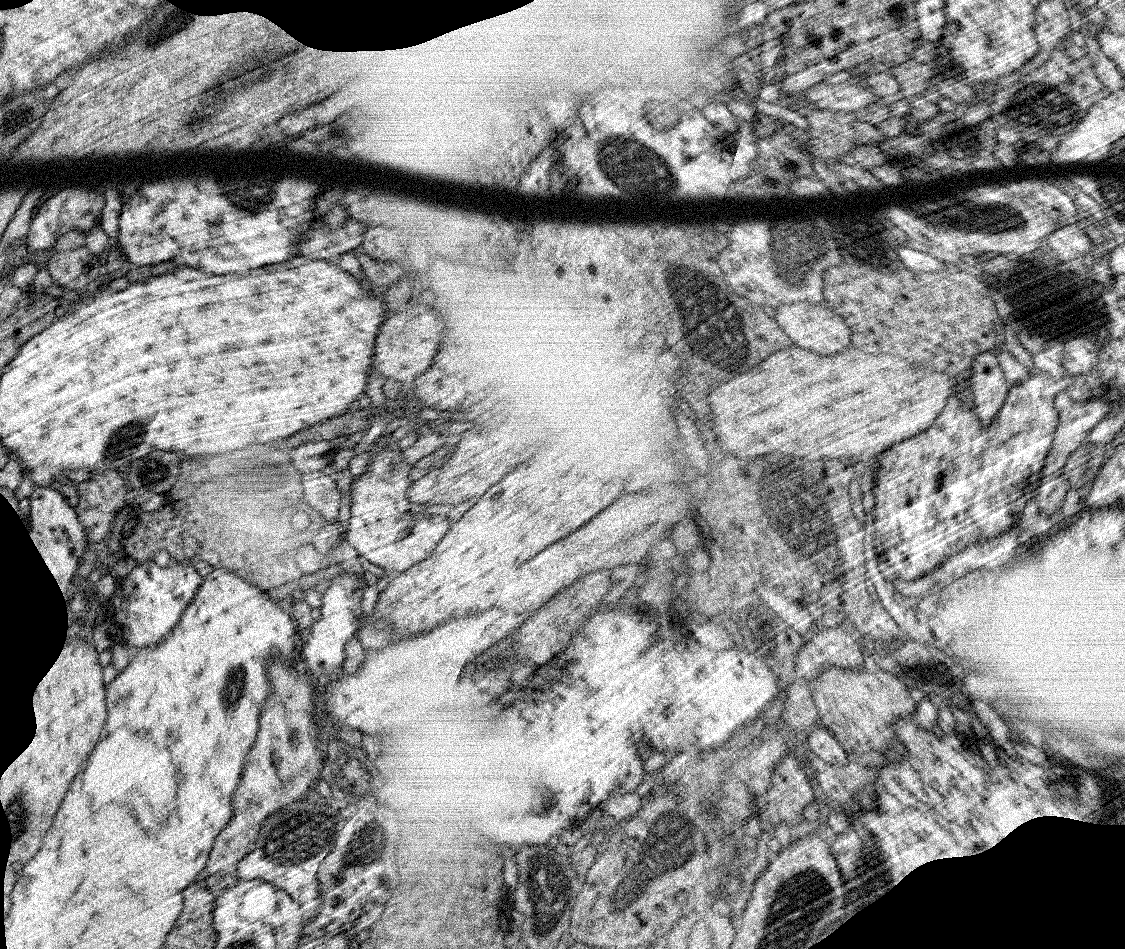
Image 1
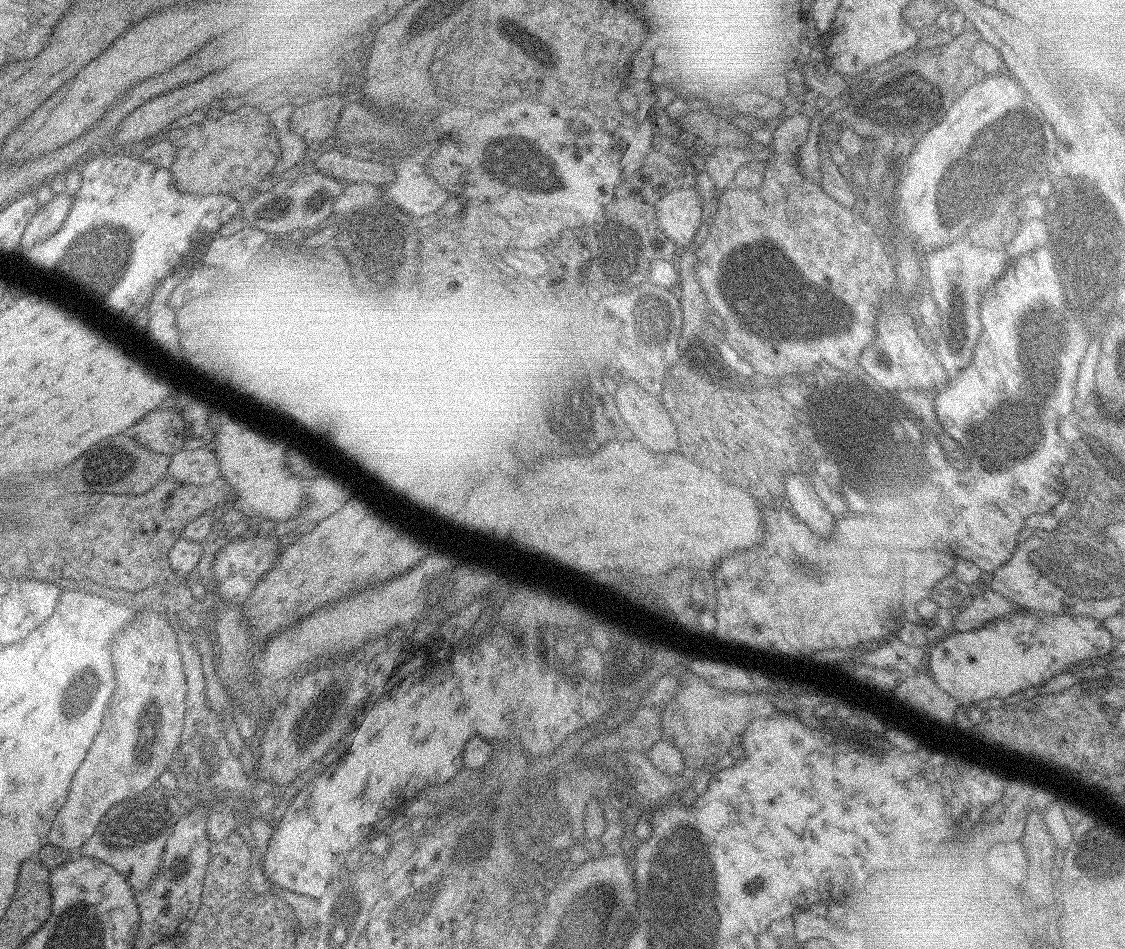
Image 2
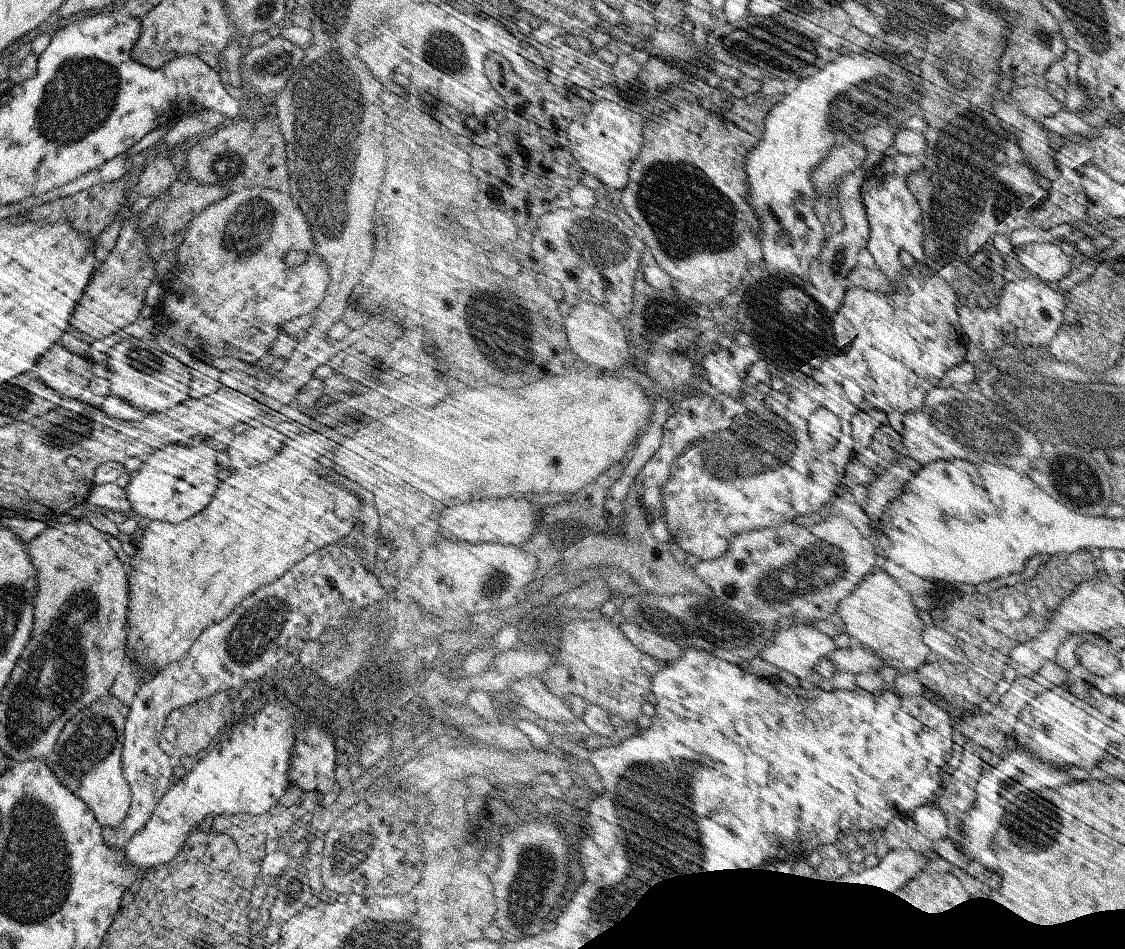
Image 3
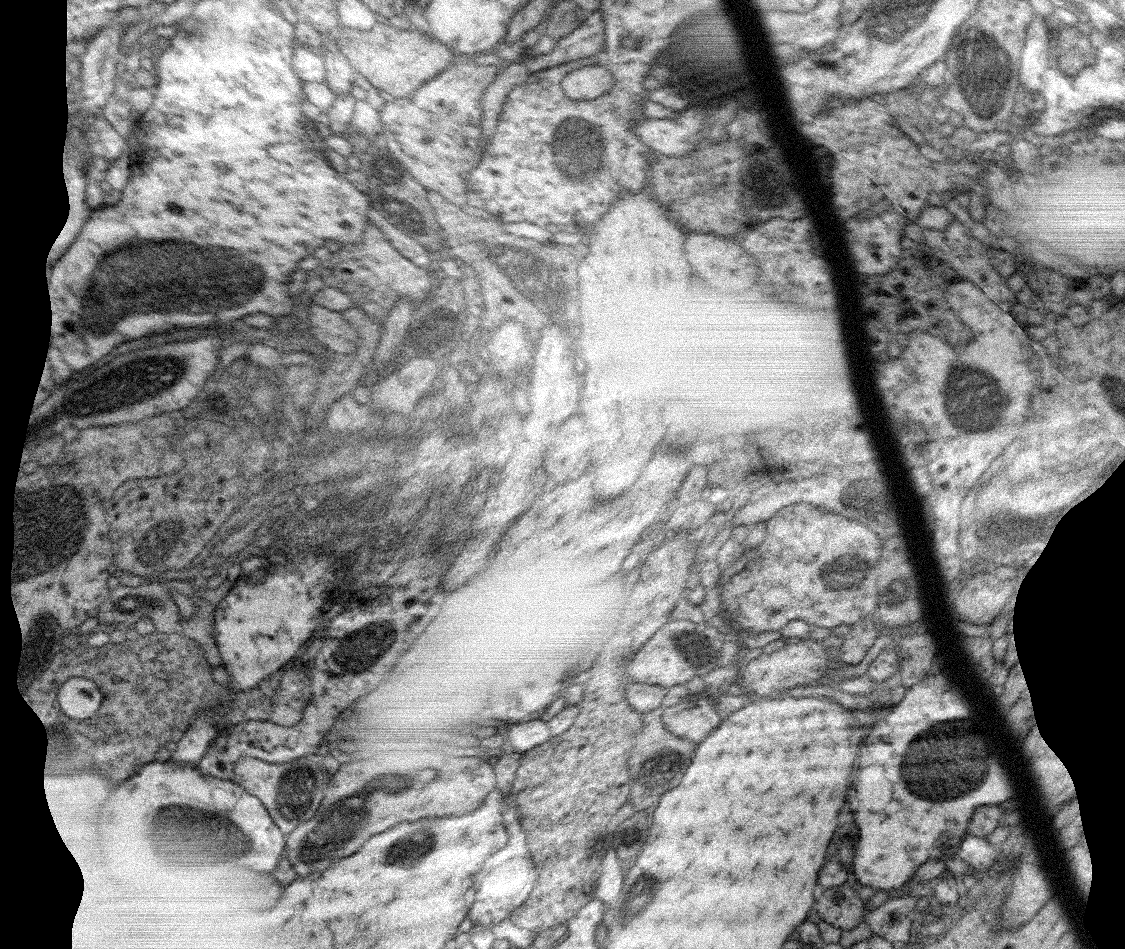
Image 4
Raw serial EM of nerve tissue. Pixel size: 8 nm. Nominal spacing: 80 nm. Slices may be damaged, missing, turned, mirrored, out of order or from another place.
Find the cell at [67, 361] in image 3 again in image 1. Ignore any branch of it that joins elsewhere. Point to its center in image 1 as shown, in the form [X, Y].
[313, 457]

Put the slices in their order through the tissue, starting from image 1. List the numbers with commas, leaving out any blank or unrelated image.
1, 2, 4, 3

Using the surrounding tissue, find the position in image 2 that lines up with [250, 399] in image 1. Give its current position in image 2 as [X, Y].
[98, 398]

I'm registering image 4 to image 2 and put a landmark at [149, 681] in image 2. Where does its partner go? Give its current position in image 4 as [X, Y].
[423, 783]

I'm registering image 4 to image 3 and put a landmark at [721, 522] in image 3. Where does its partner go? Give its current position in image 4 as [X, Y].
[502, 177]

